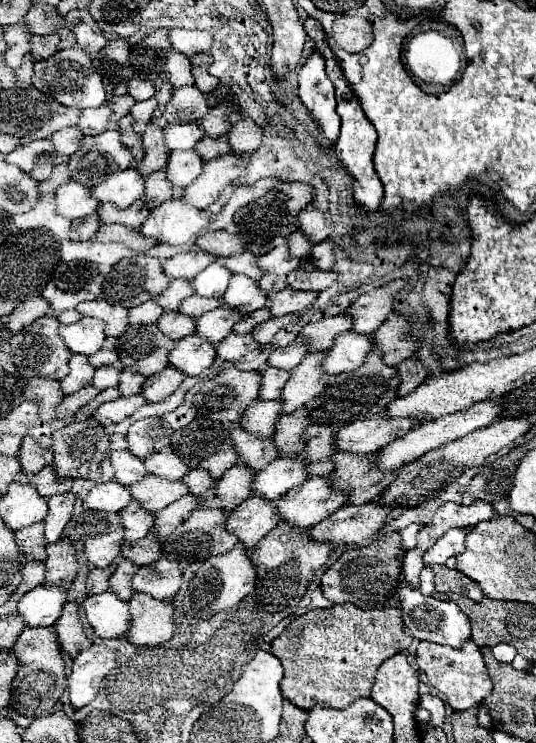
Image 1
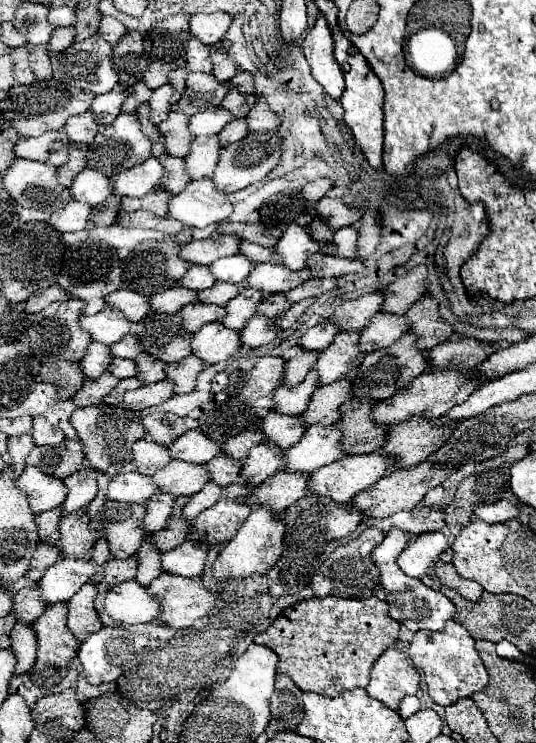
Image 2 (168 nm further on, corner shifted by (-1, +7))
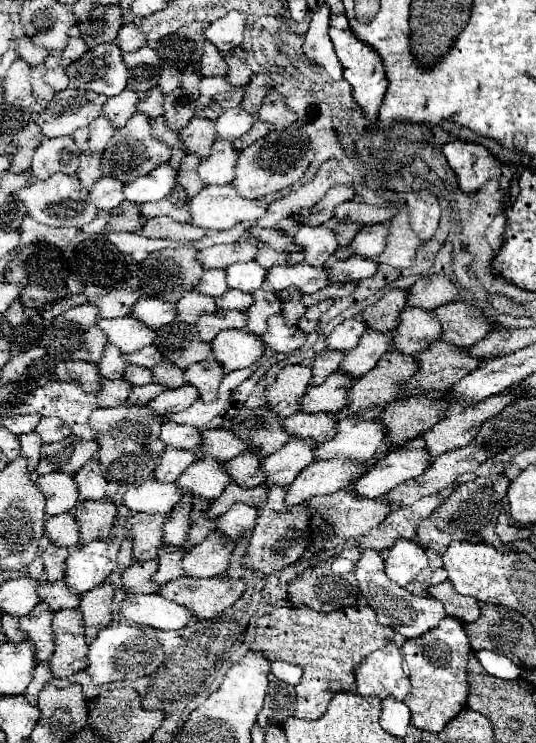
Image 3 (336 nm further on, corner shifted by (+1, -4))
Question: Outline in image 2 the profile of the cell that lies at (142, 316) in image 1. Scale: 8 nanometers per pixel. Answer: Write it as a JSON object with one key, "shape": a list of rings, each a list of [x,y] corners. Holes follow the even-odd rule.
{"shape":[[[169,288],[165,292],[159,292],[151,298],[151,308],[155,312],[169,312],[169,314],[175,314],[177,310],[181,310],[185,304],[197,300],[197,292],[193,290],[187,290],[187,288]]]}

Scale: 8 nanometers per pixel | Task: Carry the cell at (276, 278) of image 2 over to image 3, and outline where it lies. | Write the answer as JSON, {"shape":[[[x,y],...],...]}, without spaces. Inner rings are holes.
{"shape":[[[295,263],[295,265],[275,265],[269,269],[265,289],[269,291],[283,291],[287,287],[297,287],[301,293],[315,293],[327,287],[329,271],[327,267],[313,267],[309,263]]]}

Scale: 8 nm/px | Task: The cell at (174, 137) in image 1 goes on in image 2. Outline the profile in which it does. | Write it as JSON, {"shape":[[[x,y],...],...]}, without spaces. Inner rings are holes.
{"shape":[[[217,106],[217,108],[205,110],[205,112],[193,114],[191,122],[189,122],[189,132],[191,132],[191,136],[215,136],[231,120],[233,120],[233,116],[227,110]]]}

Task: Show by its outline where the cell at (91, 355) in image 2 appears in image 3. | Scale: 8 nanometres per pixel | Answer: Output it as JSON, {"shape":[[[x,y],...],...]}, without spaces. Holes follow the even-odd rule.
{"shape":[[[111,343],[105,347],[103,351],[103,359],[99,363],[99,371],[101,371],[101,377],[105,379],[121,379],[123,373],[125,373],[125,359],[123,359],[123,353],[113,347]]]}

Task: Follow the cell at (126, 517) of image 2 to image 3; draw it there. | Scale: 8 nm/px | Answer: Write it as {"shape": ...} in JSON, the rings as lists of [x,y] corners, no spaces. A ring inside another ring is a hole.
{"shape":[[[135,513],[129,519],[129,533],[133,539],[135,559],[157,559],[157,551],[163,545],[163,525],[169,515]]]}

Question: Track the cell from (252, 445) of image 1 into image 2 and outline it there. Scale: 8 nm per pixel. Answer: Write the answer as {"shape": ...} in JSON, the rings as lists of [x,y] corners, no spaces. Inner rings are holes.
{"shape":[[[267,410],[267,416],[263,416],[263,442],[271,442],[277,448],[291,448],[291,444],[297,444],[299,438],[305,434],[301,416],[281,416],[271,410]]]}

